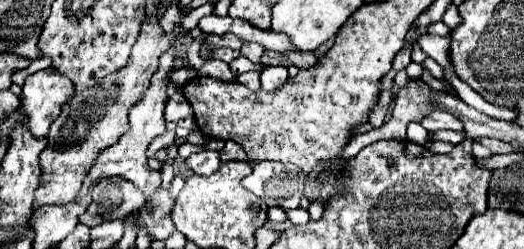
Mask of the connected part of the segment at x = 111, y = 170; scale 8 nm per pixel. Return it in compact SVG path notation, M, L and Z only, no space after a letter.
M171 47L165 55L161 55L159 59L159 71L155 73L155 77L151 79L151 85L143 97L143 101L139 101L135 107L131 107L129 111L129 123L131 123L131 129L119 139L119 143L107 147L97 163L93 165L93 169L87 173L85 181L83 181L83 189L79 193L79 199L81 201L85 195L87 195L87 189L89 185L95 185L97 181L101 179L107 179L107 177L123 177L127 181L131 181L137 189L143 191L145 199L151 201L151 193L159 187L159 171L151 171L149 165L147 165L147 157L145 157L145 149L147 145L151 143L153 137L161 135L166 131L166 121L163 117L163 107L165 107L165 99L167 99L167 79L169 79L169 73L173 71L173 61L175 61L175 47Z

